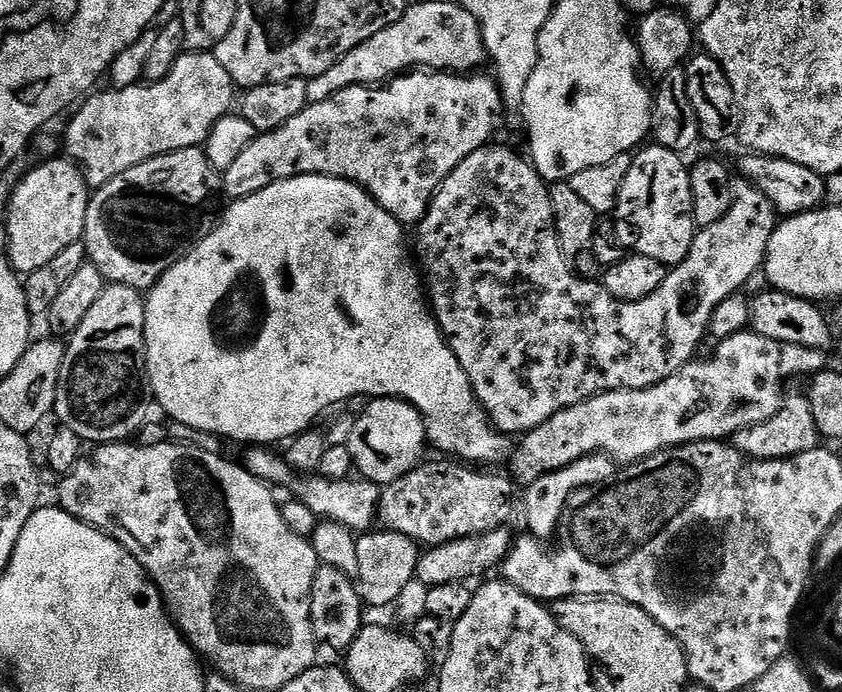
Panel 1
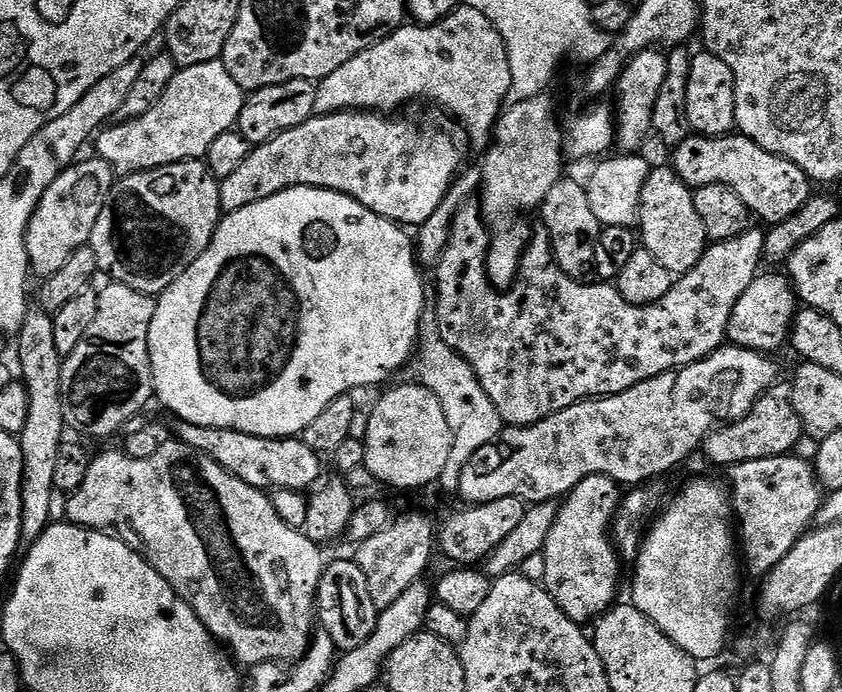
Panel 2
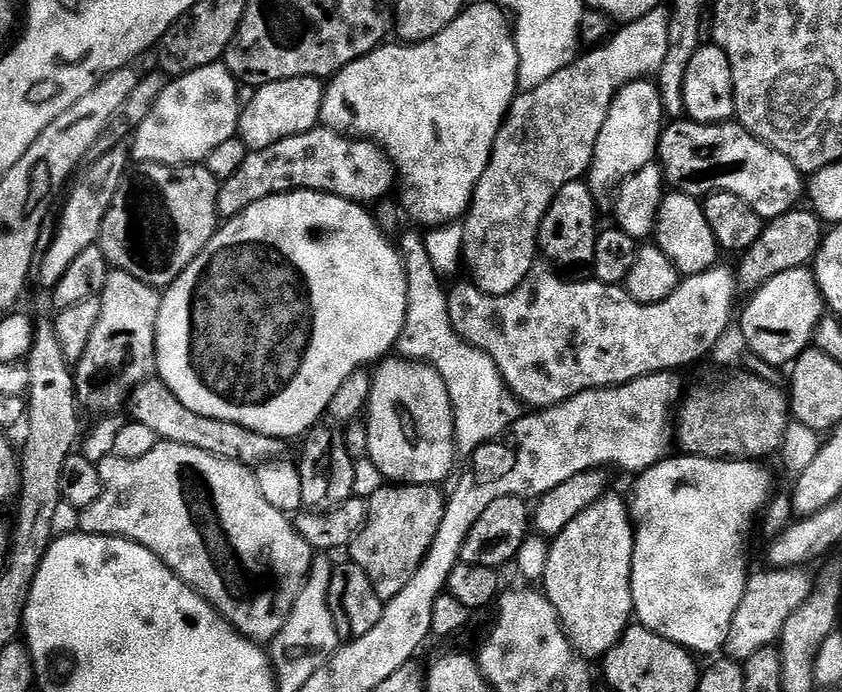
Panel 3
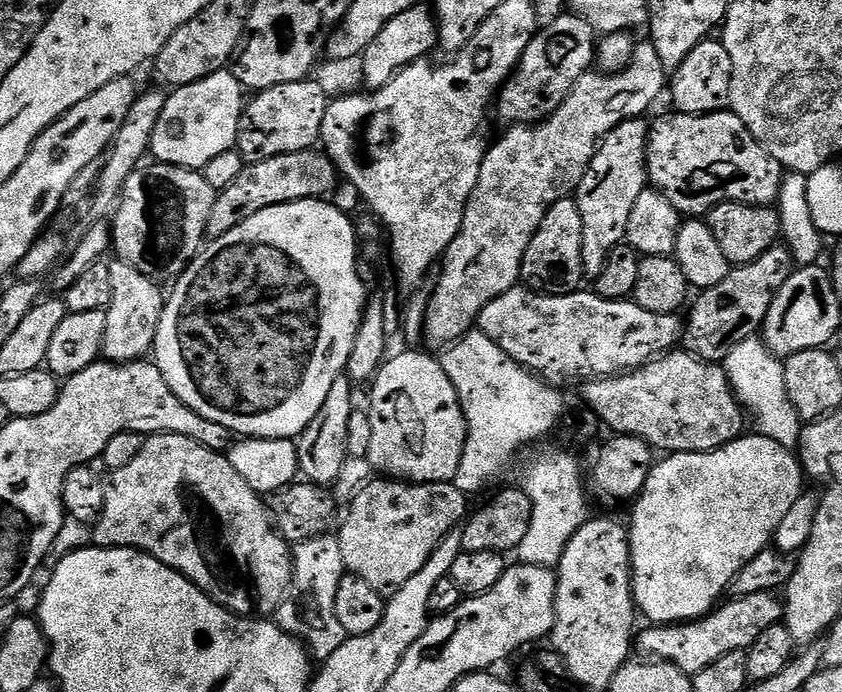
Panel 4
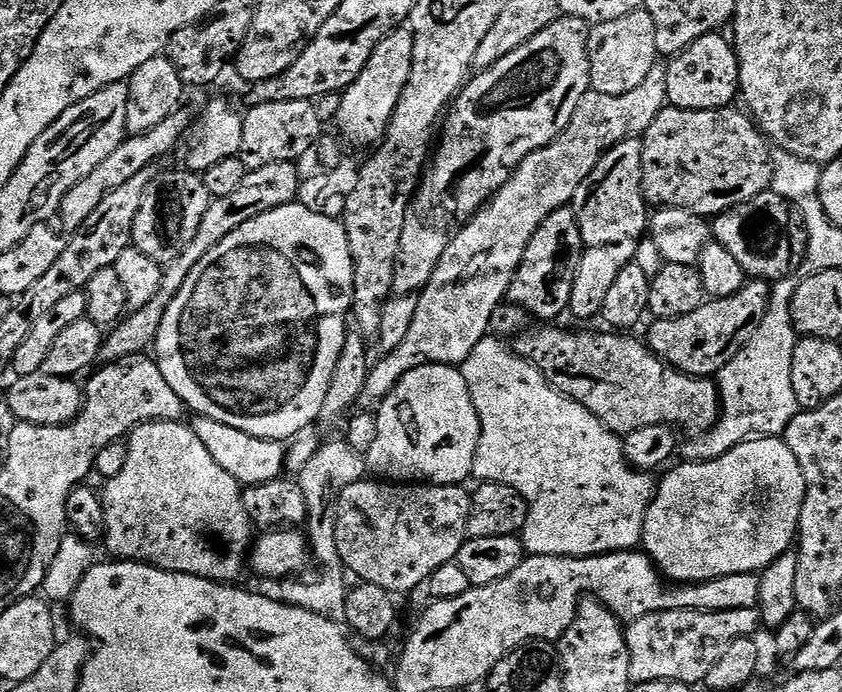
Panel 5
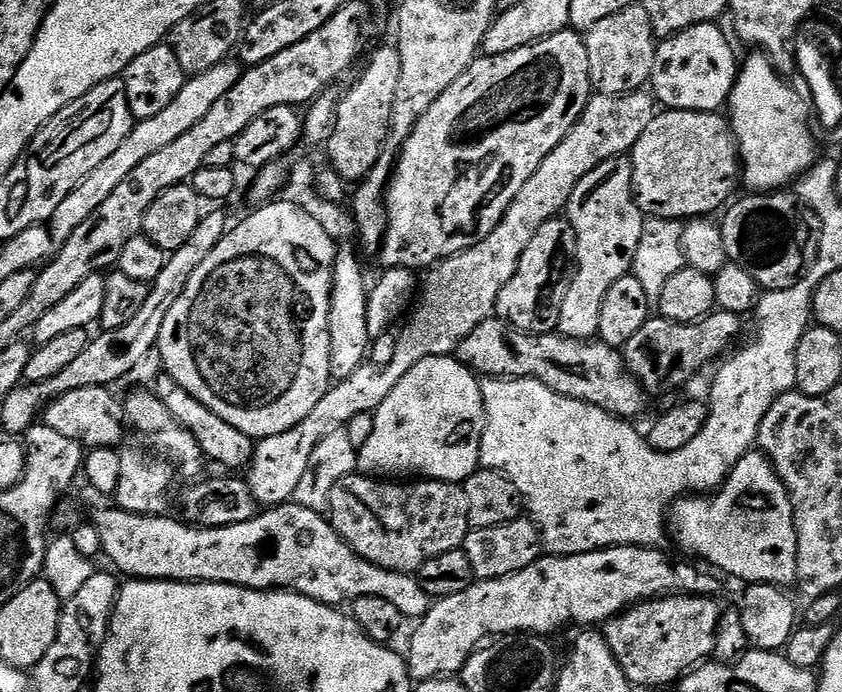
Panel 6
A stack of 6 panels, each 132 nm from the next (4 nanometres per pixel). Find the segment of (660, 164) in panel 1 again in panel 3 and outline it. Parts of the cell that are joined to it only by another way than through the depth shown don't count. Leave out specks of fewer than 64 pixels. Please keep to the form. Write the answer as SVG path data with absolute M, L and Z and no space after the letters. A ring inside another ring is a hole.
M669 191L656 215L656 230L654 233L656 247L674 262L681 277L697 276L717 267L722 249L714 238L714 230L710 230L710 222L706 222L703 203L695 196L687 196L685 192Z

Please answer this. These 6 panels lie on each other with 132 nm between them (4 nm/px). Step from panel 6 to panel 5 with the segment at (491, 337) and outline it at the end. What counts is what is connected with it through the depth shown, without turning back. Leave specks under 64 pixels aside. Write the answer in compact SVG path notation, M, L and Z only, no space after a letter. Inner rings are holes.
M560 326L529 327L511 341L511 351L532 361L544 377L562 394L574 402L586 406L605 428L617 434L627 434L642 430L642 426L670 424L681 426L693 437L712 429L720 419L720 390L715 379L706 376L688 376L677 368L669 368L660 357L654 355L643 339L631 340L631 335L617 334L612 330L603 330L595 336L592 332L563 332Z

